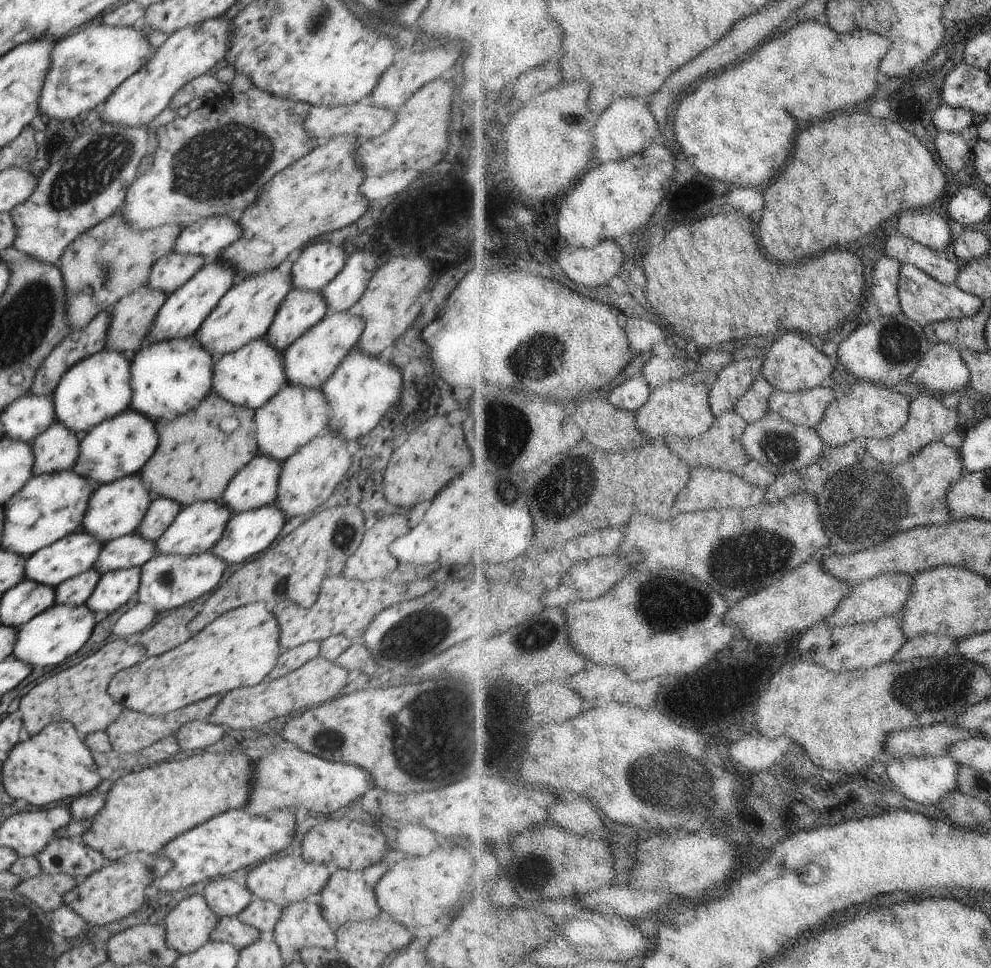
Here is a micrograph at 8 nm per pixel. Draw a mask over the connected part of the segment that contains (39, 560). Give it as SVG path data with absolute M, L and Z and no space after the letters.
M80 529L28 556L25 564L25 576L31 581L43 585L58 586L66 579L93 568L105 544L97 536Z

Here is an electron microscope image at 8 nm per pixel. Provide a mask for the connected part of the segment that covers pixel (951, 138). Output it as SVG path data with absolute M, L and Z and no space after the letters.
M939 131L936 135L936 150L940 155L940 160L944 162L954 174L964 170L964 166L970 160L970 148L964 142L962 134Z

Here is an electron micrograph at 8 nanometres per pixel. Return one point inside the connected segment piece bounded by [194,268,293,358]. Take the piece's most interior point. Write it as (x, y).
(245, 313)

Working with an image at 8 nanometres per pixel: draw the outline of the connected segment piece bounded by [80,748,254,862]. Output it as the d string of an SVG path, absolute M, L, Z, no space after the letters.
M231 748L221 751L219 753L200 752L200 754L194 754L193 756L186 756L180 760L168 760L160 761L159 763L146 763L136 769L129 769L129 773L123 775L121 778L114 782L113 786L108 790L108 794L105 796L105 805L93 816L91 819L91 825L89 829L80 837L81 841L90 848L99 849L102 852L103 857L109 861L115 861L121 859L124 855L133 855L134 853L151 853L158 854L162 852L165 844L170 844L172 839L175 839L183 832L206 822L214 816L218 816L223 812L230 809L242 809L247 804L247 798L249 797L249 778L251 777L251 764L254 762L252 759L244 756L231 756Z

